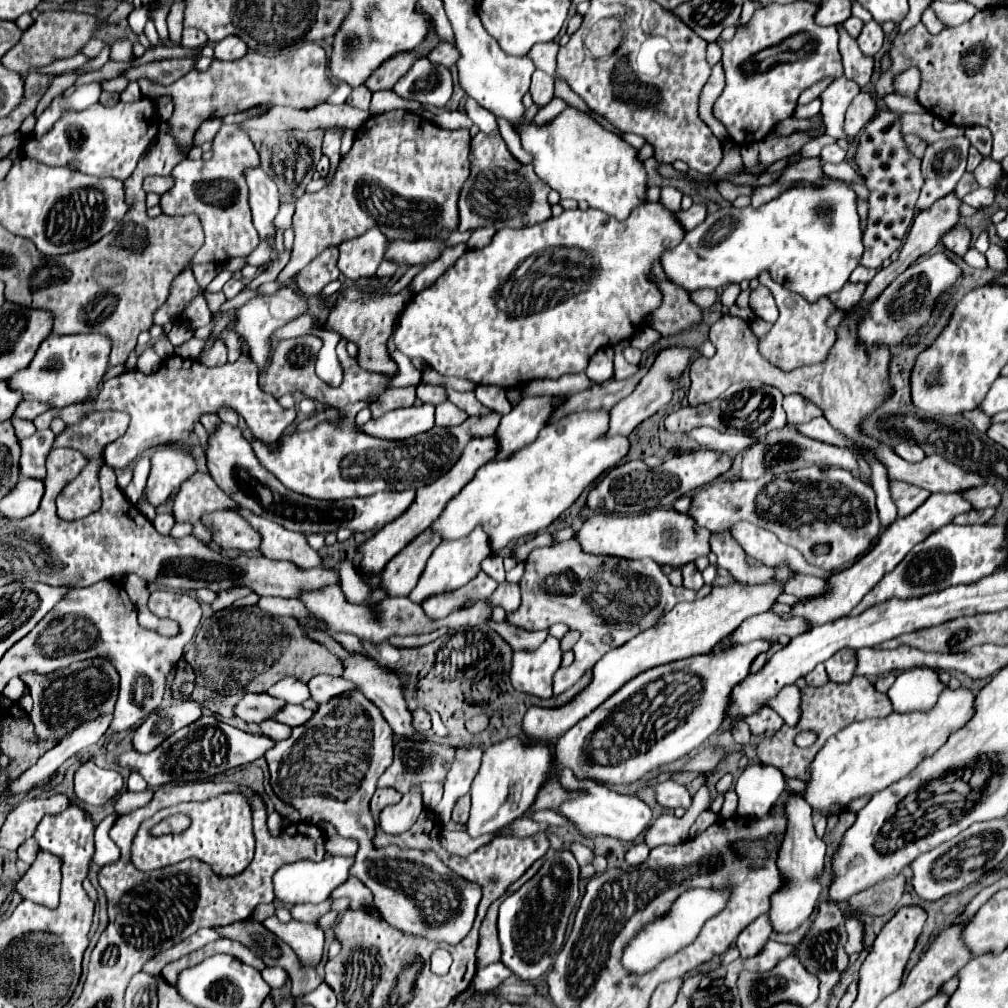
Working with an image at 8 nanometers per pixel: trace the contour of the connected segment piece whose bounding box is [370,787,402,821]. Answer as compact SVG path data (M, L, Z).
M384 787L384 789L376 789L372 801L370 801L370 813L374 817L374 821L378 821L378 813L386 807L386 805L394 805L398 803L402 797L402 793L398 793L396 789L390 789L390 787Z

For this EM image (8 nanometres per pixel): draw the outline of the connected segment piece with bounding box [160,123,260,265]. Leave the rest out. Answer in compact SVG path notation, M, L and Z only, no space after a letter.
M222 125L212 140L213 156L210 161L198 159L192 161L184 157L174 169L172 179L174 185L168 189L162 199L162 211L168 215L194 213L200 217L206 241L196 251L192 263L226 263L230 257L248 257L258 245L258 233L252 225L246 181L242 177L242 169L246 165L258 165L258 151L250 141L248 133L238 125Z

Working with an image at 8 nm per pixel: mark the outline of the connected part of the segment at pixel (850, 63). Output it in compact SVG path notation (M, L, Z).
M836 25L836 29L840 33L840 53L844 61L844 77L856 81L860 87L866 87L872 77L874 59L860 53L856 39L842 25Z

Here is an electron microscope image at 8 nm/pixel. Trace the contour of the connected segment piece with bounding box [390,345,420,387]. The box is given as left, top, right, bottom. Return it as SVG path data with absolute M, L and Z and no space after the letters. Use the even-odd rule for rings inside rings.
M390 345L390 355L394 357L394 361L398 363L398 373L392 375L390 387L406 387L406 385L418 385L420 383L420 371L410 363L408 357L402 357L394 345Z

